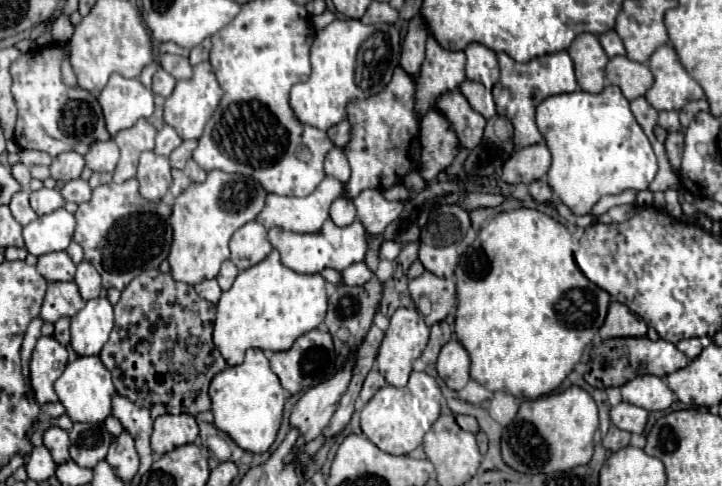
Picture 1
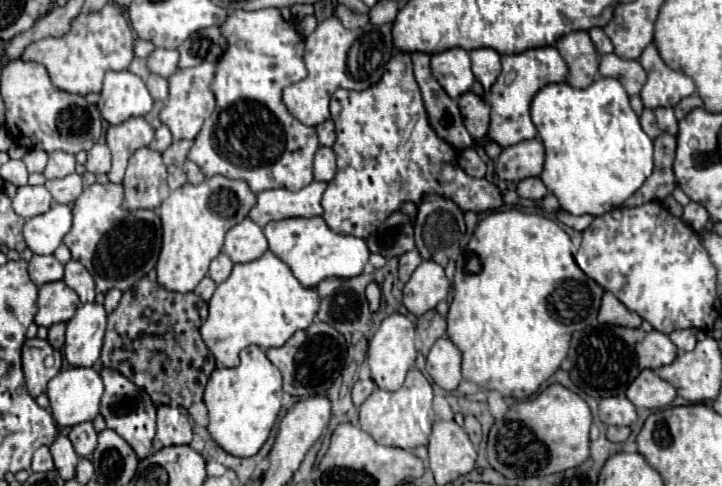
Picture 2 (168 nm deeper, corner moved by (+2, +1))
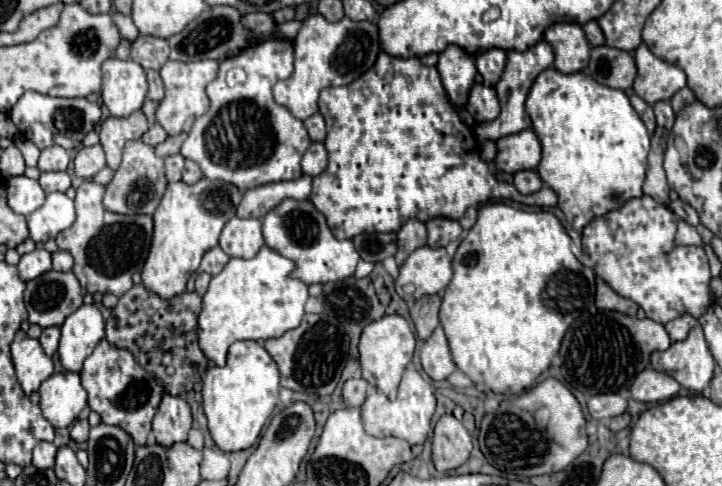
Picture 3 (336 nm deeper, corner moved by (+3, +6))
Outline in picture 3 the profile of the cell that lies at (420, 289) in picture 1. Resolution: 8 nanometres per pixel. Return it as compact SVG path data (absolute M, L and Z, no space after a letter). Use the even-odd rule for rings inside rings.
M422 246L414 250L400 268L400 276L396 278L398 294L414 302L422 296L432 296L444 290L452 278L452 264L450 256L444 248L428 248ZM406 284L414 284L414 292L406 294L402 288Z

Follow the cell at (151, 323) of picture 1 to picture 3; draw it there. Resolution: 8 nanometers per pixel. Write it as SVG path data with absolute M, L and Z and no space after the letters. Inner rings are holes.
M144 284L132 286L112 308L112 318L106 320L106 340L116 348L126 348L138 364L150 372L164 392L170 396L186 396L202 372L208 368L208 358L198 344L198 314L202 298L196 292L182 292L170 300L162 300Z

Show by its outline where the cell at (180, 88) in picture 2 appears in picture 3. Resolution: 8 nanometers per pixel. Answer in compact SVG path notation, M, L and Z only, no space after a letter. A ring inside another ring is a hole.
M196 60L196 62L166 62L160 70L160 76L166 86L166 96L156 110L156 122L162 124L168 136L176 136L180 132L190 132L194 120L208 112L210 98L206 94L206 84L212 82L218 74L216 60Z

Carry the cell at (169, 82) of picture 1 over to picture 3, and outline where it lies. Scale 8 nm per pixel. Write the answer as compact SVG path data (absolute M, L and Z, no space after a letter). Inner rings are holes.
M148 70L148 98L150 100L156 100L160 102L164 98L164 84L162 84L162 78L156 70Z

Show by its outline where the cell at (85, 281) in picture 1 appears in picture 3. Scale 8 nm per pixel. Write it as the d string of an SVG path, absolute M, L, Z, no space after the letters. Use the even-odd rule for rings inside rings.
M58 250L56 254L52 254L52 268L60 270L60 272L70 272L74 266L74 258L68 252Z

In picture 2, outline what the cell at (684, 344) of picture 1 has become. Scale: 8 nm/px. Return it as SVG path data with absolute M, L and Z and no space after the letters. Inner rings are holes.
M677 329L669 335L669 339L683 351L691 351L697 343L697 337L695 337L695 331L693 329Z

